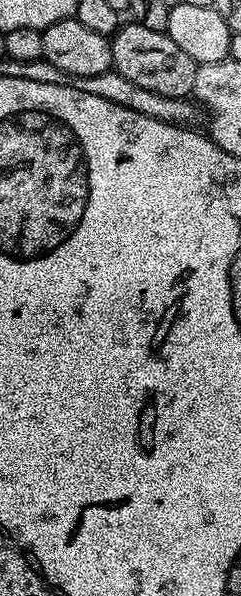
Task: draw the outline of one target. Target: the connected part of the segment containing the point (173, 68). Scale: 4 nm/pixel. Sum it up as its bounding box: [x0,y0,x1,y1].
[111,21,199,98]

